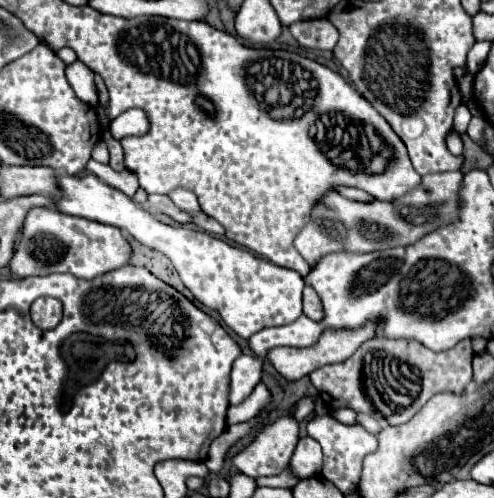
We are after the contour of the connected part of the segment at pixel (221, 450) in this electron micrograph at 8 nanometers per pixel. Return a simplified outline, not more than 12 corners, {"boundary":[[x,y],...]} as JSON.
{"boundary":[[262,418],[246,424],[228,426],[212,442],[204,464],[210,472],[218,472],[224,464],[228,448],[246,436]]}

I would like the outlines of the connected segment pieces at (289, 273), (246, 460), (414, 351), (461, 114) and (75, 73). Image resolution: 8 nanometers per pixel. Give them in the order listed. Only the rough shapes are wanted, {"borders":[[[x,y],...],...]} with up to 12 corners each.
{"borders":[[[94,174],[56,210],[166,254],[240,338],[302,316],[304,280],[242,246],[166,226]],[[280,416],[232,458],[246,476],[276,470],[292,456],[296,418]],[[370,338],[310,372],[328,408],[398,426],[472,380],[472,344]],[[466,104],[456,110],[454,130],[464,134],[470,118]],[[80,60],[66,66],[66,80],[86,104],[98,104],[94,72]]]}

